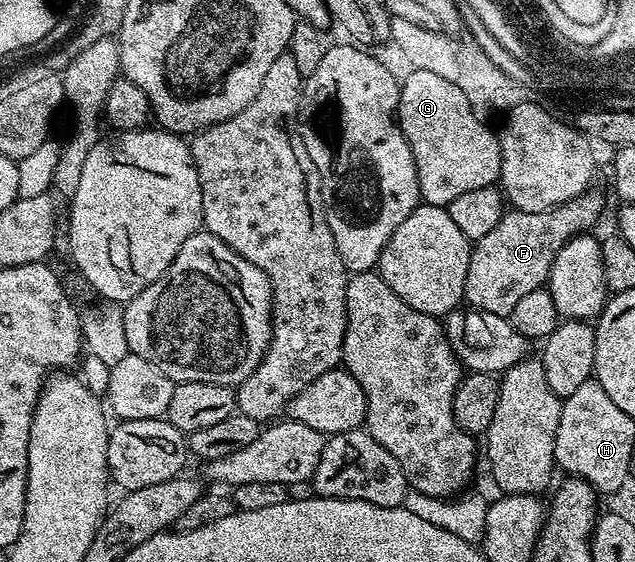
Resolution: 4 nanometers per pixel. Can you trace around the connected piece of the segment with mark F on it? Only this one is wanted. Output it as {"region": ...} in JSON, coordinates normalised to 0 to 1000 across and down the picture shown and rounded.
{"region":[[[931,342],[920,343],[902,354],[901,359],[888,359],[885,367],[872,367],[869,374],[820,377],[806,372],[803,377],[794,379],[783,406],[776,406],[776,413],[769,413],[765,420],[757,420],[757,427],[742,440],[739,484],[732,491],[732,512],[729,514],[734,543],[764,557],[802,562],[808,555],[814,534],[824,532],[828,523],[850,514],[860,504],[861,489],[868,484],[868,472],[882,441],[896,425],[929,411],[931,400],[942,388],[943,359],[931,347]]]}

